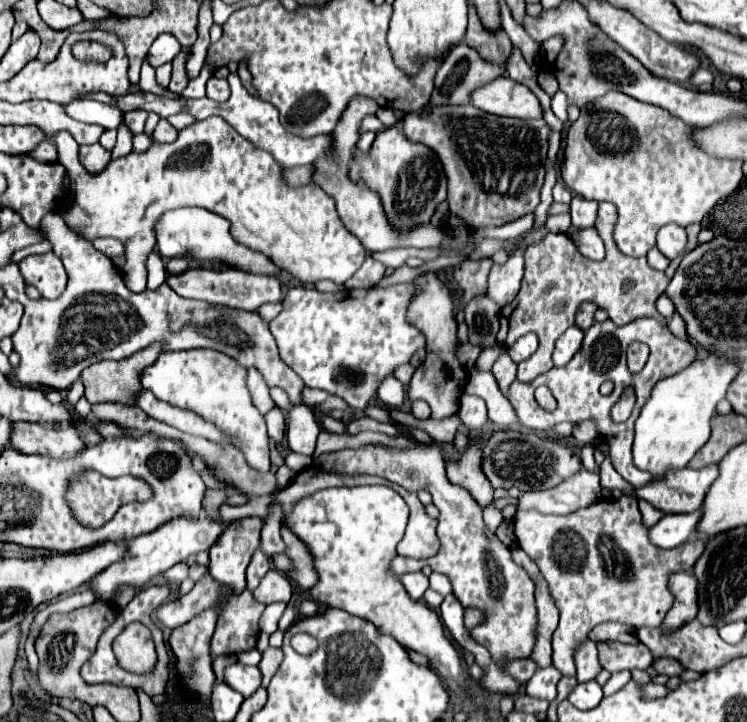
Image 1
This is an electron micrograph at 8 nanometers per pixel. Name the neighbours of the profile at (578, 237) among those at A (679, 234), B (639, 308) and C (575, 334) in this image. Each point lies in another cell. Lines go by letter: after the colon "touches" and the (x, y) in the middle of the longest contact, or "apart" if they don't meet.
A: apart
B: touches (603, 244)
C: apart

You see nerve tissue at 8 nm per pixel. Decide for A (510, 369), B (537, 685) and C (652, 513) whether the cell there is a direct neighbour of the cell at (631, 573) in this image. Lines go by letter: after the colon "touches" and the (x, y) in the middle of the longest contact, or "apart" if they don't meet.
A: apart
B: touches (557, 669)
C: touches (641, 515)

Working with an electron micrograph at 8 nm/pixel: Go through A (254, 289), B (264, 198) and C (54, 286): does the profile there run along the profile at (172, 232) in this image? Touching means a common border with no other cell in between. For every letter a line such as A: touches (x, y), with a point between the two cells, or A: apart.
A: touches (253, 272)
B: touches (229, 231)
C: apart

